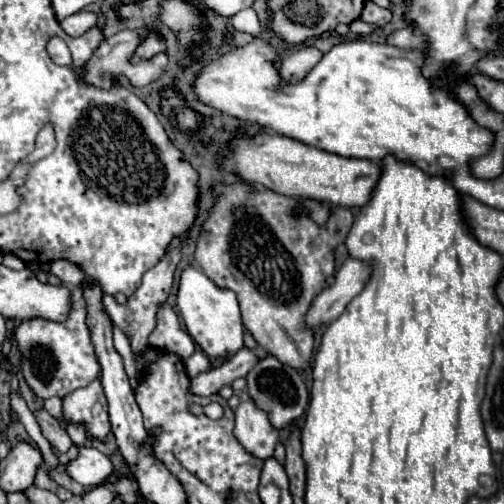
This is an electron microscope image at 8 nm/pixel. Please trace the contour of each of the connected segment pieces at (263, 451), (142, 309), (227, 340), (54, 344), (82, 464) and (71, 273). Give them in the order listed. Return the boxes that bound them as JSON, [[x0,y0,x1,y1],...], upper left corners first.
[[234,399,278,459],[104,239,180,353],[176,265,244,359],[14,309,100,397],[66,449,112,487],[50,259,84,287]]

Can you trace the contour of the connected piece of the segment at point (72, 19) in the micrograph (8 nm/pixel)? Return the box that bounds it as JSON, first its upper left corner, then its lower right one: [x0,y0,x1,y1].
[60,11,98,37]

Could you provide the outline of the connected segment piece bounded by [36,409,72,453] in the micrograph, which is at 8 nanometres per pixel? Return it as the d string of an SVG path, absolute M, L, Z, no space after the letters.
M40 409L36 413L36 421L42 427L42 435L50 441L50 445L52 445L54 451L66 453L72 447L72 439L68 437L66 429L46 409Z

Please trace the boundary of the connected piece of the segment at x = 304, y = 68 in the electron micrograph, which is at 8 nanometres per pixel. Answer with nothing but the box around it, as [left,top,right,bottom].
[280,47,322,83]

